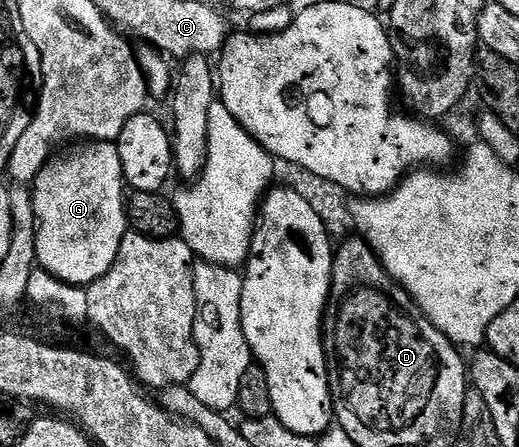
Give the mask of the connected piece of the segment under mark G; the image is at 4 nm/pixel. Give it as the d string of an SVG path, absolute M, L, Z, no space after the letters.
M82 140L66 149L55 153L32 183L34 215L38 221L34 229L37 265L51 277L70 286L89 288L96 280L100 280L100 276L110 271L128 232L120 152L114 142L97 140Z

